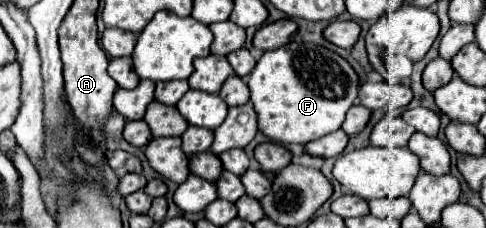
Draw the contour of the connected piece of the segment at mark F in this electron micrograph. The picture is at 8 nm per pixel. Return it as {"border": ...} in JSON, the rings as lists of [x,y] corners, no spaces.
{"border":[[[292,41],[284,47],[264,51],[260,61],[252,69],[252,73],[246,77],[246,83],[252,93],[250,101],[254,103],[254,109],[258,113],[258,129],[268,139],[282,145],[290,145],[290,143],[306,145],[308,141],[338,131],[346,119],[348,109],[354,105],[360,87],[358,75],[346,59],[342,59],[338,53],[326,47],[320,47],[316,43],[304,43],[304,41]]]}

